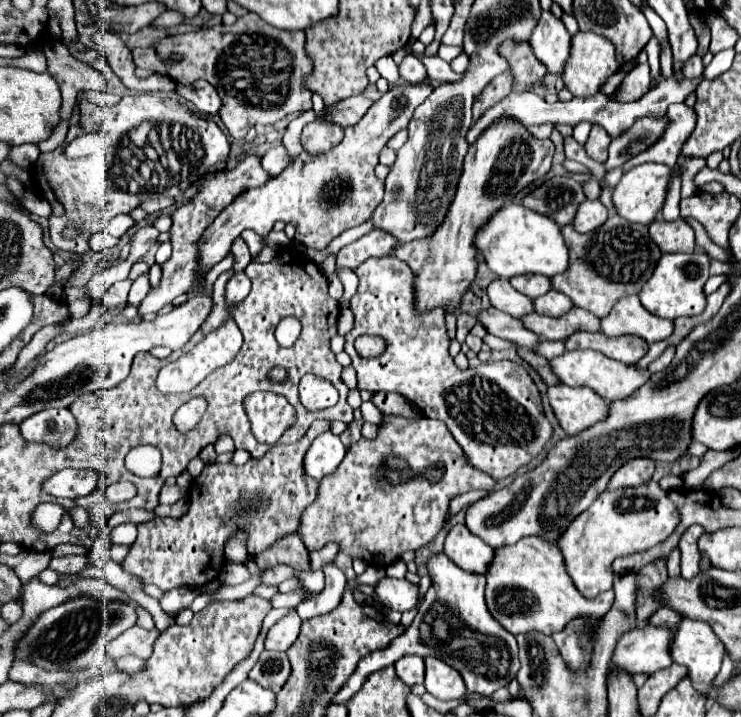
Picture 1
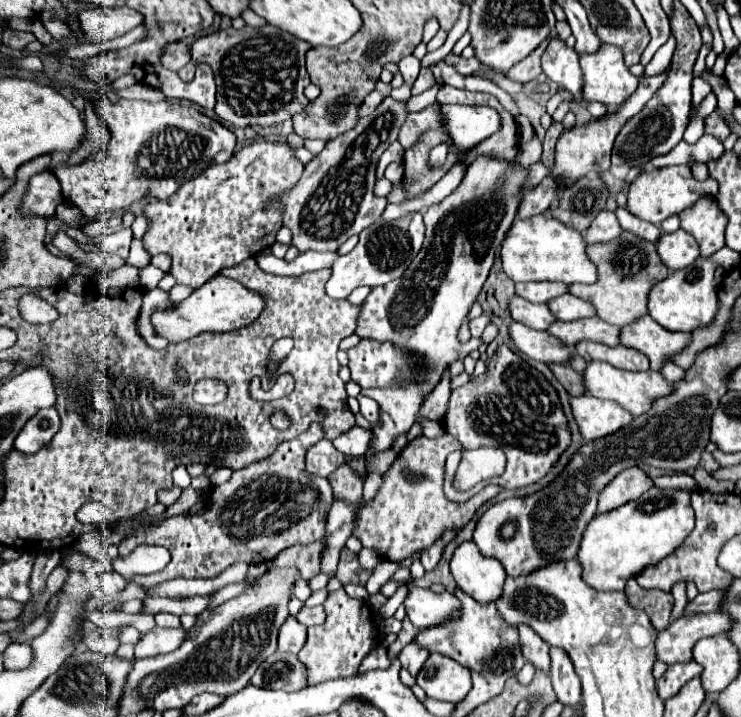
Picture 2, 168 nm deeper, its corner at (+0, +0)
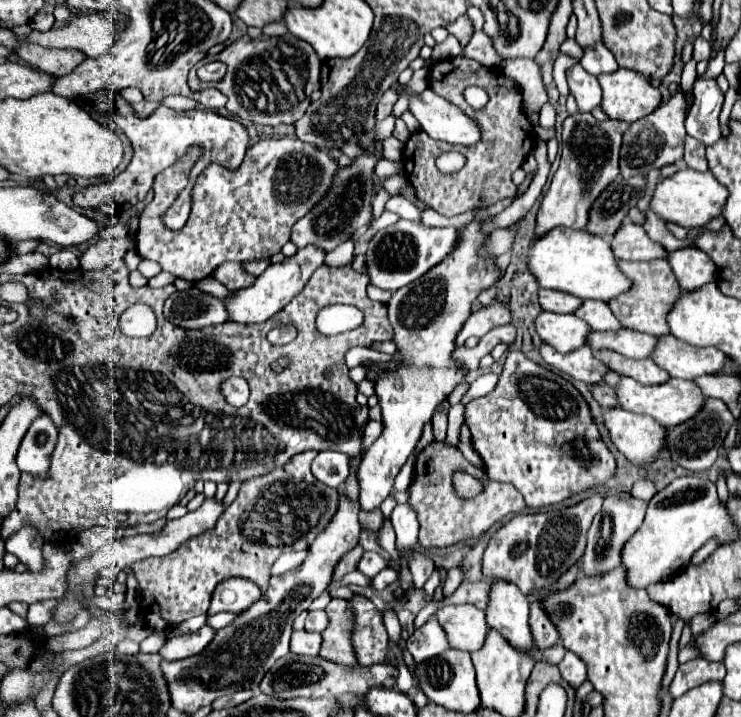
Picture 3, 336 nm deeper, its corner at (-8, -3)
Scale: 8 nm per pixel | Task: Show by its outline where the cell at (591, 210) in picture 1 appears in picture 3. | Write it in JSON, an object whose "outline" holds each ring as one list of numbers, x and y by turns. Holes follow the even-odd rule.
{"outline":[[632,222,622,224,622,228,616,232,616,236,612,238,612,250,616,258,632,260,632,262,668,258,664,246,650,240,646,230,640,224,632,224]]}

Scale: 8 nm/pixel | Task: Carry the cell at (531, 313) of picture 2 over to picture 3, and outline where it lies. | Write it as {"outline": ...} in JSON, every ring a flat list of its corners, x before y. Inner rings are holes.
{"outline":[[542,312,536,318,536,330,546,344,564,354,586,346,590,334,590,326,578,316,552,312]]}

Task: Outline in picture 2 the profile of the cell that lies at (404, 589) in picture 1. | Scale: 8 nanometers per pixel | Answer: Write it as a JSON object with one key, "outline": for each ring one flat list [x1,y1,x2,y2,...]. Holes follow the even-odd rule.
{"outline":[[412,585,404,599,404,607,406,607,406,615,414,623,414,627,426,629,426,627,438,625,446,619,458,617,460,601,448,591,438,595,430,589]]}

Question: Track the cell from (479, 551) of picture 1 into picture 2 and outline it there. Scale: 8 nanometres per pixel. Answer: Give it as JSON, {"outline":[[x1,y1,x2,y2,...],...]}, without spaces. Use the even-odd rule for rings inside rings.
{"outline":[[464,541,456,547,450,571,460,589,476,601,496,601,502,595,506,571,494,557,484,557,474,541]]}

